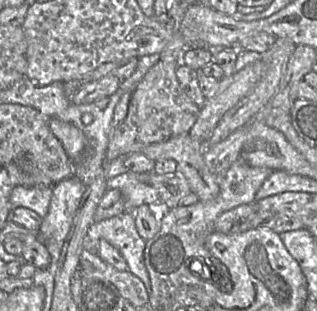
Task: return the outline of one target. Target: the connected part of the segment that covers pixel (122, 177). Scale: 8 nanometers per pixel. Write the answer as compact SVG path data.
M119 157L107 165L107 189L121 191L127 212L132 212L143 205L157 204L156 211L161 215L165 210L160 206L158 191L146 183L145 172L124 172L123 160L125 157Z

